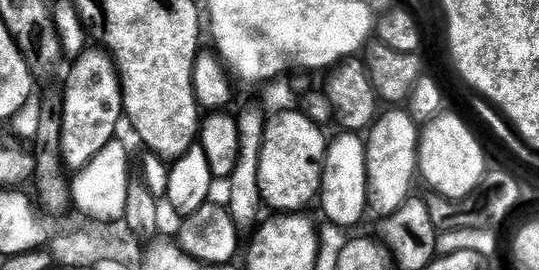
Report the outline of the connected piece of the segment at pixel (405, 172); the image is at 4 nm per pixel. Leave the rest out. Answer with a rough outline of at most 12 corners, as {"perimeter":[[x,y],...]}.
{"perimeter":[[388,110],[366,132],[368,207],[383,218],[409,199],[422,132]]}

